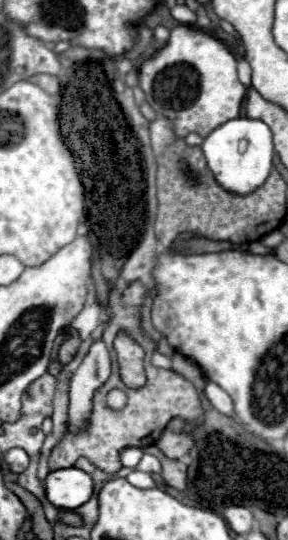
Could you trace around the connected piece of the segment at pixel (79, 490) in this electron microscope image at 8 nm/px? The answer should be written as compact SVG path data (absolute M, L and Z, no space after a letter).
M77 467L51 471L43 481L43 485L49 503L55 505L57 509L67 511L81 507L93 493L91 477Z

